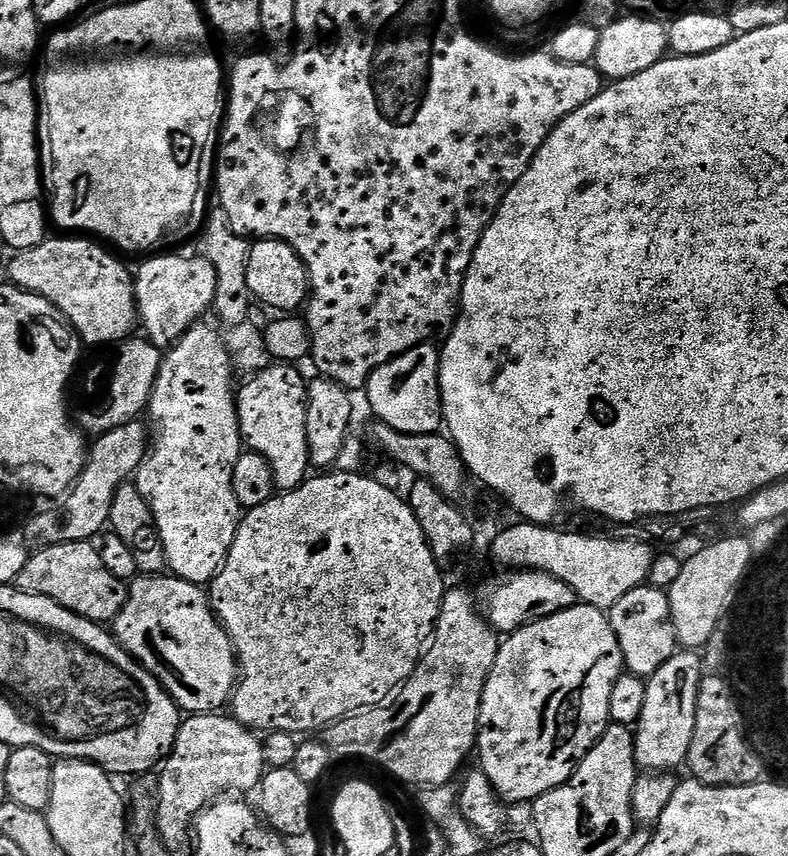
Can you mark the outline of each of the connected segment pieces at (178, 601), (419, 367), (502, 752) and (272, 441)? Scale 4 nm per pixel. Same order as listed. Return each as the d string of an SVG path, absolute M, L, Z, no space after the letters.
M171 574L137 575L128 589L126 606L116 615L114 635L185 713L212 714L231 701L238 679L236 650L201 585Z
M435 343L419 344L386 362L368 379L366 393L375 419L396 432L406 434L439 433L440 411L440 348Z
M578 602L573 608L567 608L553 616L547 616L541 620L535 620L532 624L522 626L501 643L498 658L494 658L494 666L486 678L486 686L482 694L482 706L480 707L480 726L476 729L475 747L478 756L480 752L479 771L484 772L486 778L490 778L496 795L500 797L501 801L507 802L509 805L511 805L510 803L526 803L525 805L527 805L529 802L534 802L542 794L562 786L576 773L576 767L580 765L584 755L604 737L605 730L610 727L608 718L610 714L610 693L614 691L614 682L618 682L618 678L624 671L624 655L618 646L618 638L614 634L612 623L608 621L607 615L601 609L583 602Z
M272 362L261 372L249 375L235 393L243 447L266 458L281 493L294 491L310 476L306 442L308 384L298 369L291 363Z

